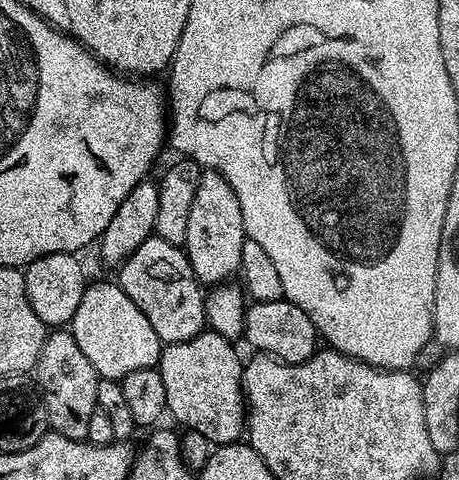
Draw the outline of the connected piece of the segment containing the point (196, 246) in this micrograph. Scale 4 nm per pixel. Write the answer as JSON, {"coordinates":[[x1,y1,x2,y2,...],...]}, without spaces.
{"coordinates":[[201,172,198,191,194,194,194,207,190,207,190,219,186,223,186,239,182,246,201,286,215,287,239,274,245,240,242,207,238,207,238,195,234,195,234,187,226,183,221,173]]}

